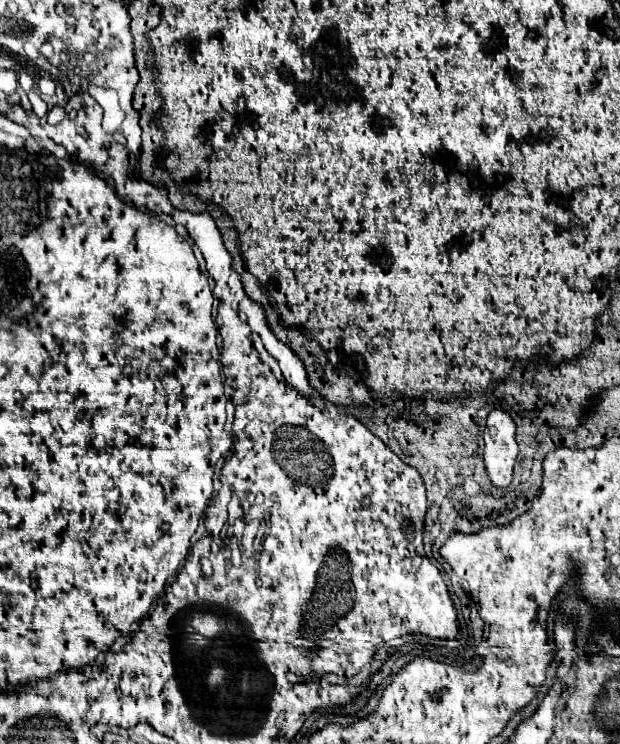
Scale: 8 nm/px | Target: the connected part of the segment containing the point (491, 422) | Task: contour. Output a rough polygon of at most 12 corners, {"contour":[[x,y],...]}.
{"contour":[[508,412],[488,414],[484,464],[494,486],[508,486],[518,456]]}

